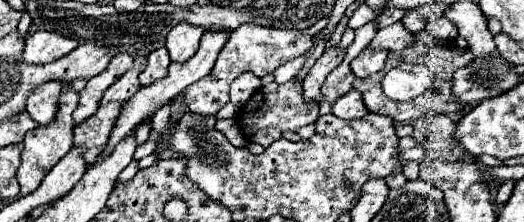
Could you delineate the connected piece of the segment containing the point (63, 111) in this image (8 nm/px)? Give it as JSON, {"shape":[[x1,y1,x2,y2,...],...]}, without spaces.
{"shape":[[63,83,55,119,49,125,39,125,37,129,33,129,25,135,25,149,21,153,21,165,17,169,17,181,21,185,21,195,35,191,53,165,73,147,73,117,71,117,71,113,75,111,77,103,79,103,79,93,73,91,69,83]]}

